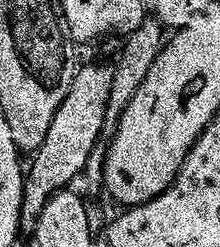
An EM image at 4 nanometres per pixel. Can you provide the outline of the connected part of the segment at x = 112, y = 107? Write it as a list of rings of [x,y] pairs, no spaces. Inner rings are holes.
[[[157,19],[143,21],[137,29],[129,30],[127,37],[130,38],[123,43],[122,54],[119,55],[118,62],[113,62],[115,79],[112,81],[112,93],[108,101],[106,125],[103,127],[102,140],[96,143],[96,147],[92,151],[92,159],[88,159],[88,167],[84,174],[84,181],[87,181],[94,189],[101,190],[104,185],[107,143],[113,141],[128,103],[132,101],[136,91],[140,91],[140,83],[144,83],[144,79],[148,77],[148,71],[152,71],[152,63],[156,63],[156,59],[162,54],[164,44],[162,32],[164,32],[164,26],[161,21]]]

